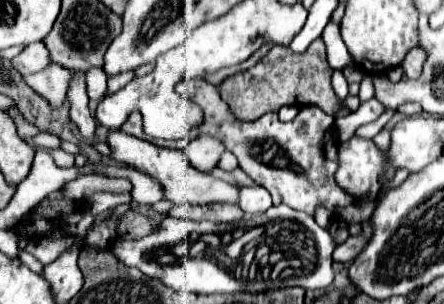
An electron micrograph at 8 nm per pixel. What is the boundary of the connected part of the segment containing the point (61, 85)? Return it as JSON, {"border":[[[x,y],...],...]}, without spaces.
{"border":[[[51,65],[49,69],[25,77],[27,85],[39,95],[43,95],[53,107],[59,107],[61,101],[65,99],[69,79],[71,79],[71,71],[63,69],[61,65]]]}

